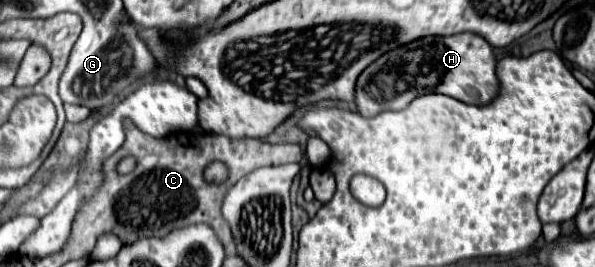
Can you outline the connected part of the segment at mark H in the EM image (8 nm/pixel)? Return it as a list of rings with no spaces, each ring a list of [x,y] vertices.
[[[455,34],[455,36],[425,36],[425,40],[415,40],[403,44],[395,52],[383,54],[375,64],[369,64],[357,80],[355,104],[361,116],[377,116],[385,110],[403,110],[407,104],[423,94],[447,94],[459,98],[467,104],[489,104],[499,90],[499,80],[495,76],[493,50],[477,34]]]

